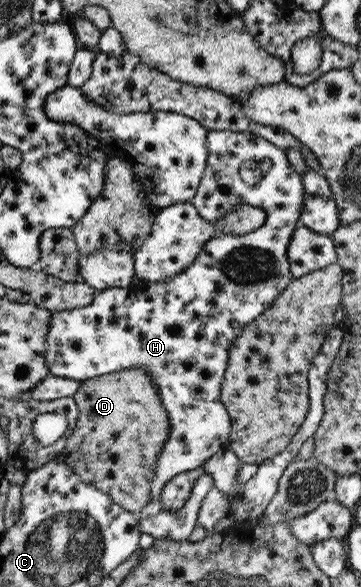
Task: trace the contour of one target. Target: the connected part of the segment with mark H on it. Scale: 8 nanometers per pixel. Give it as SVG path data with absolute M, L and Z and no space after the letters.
M208 130L206 134L206 143L208 149L208 160L206 171L202 176L199 187L197 188L194 198L191 203L195 206L196 210L200 213L200 216L208 222L217 222L221 216L224 216L227 212L231 212L236 209L236 206L242 204L248 204L257 209L259 213L259 221L255 226L255 229L248 234L218 234L214 238L210 238L204 248L196 255L194 262L186 270L180 271L173 277L167 278L166 280L150 283L143 286L143 294L138 294L138 287L136 285L128 286L126 288L108 287L107 289L97 291L94 295L93 301L88 303L88 306L76 307L72 310L63 311L51 311L51 317L49 318L49 329L45 338L45 363L50 371L50 375L54 377L68 378L76 381L88 381L90 378L98 378L104 376L104 374L118 372L118 370L127 369L128 367L142 367L146 369L152 383L156 385L159 390L162 404L167 410L170 419L170 430L167 441L165 442L162 452L159 454L158 462L156 466L155 477L151 484L151 501L143 508L138 514L136 514L139 520L139 530L144 534L150 534L156 539L163 540L164 538L172 539L173 541L186 541L194 526L197 524L198 513L202 506L202 501L207 497L210 489L214 488L213 478L203 471L193 484L190 498L186 501L186 504L181 508L180 511L166 511L163 510L161 505L161 494L162 489L166 486L167 482L170 482L171 478L174 478L177 474L182 472L188 472L191 470L201 469L201 466L210 460L216 452L222 450L226 446L226 442L231 431L231 418L227 411L226 405L220 400L221 397L221 386L224 381L224 374L227 366L229 365L229 354L230 347L234 342L234 339L241 333L244 332L246 324L250 324L254 318L260 316L268 307L272 306L272 303L282 294L282 291L292 282L293 274L290 270L289 260L287 257L288 244L292 240L292 234L296 230L295 226L300 224L300 215L302 205L304 204L305 188L301 176L296 173L294 166L288 161L285 150L281 149L274 144L270 144L268 140L256 136L253 132L236 134L234 132L220 131L220 130Z

